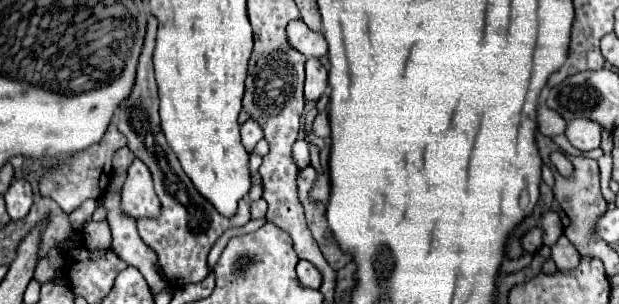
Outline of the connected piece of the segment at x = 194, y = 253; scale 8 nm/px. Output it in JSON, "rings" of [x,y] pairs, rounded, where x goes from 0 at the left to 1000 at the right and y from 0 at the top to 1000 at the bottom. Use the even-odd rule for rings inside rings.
{"rings":[[[249,53],[239,59],[239,105],[233,125],[233,158],[223,197],[220,263],[213,283],[210,316],[191,349],[187,388],[191,388],[191,428],[204,447],[207,487],[216,500],[220,520],[226,520],[246,566],[249,586],[249,625],[258,651],[262,697],[252,717],[226,717],[223,724],[223,763],[226,783],[252,829],[255,875],[278,941],[300,941],[310,928],[326,928],[336,908],[333,842],[346,796],[375,743],[394,743],[404,724],[404,678],[401,658],[391,658],[384,678],[384,697],[378,717],[362,717],[352,697],[346,697],[346,678],[326,645],[320,645],[320,625],[307,605],[307,586],[294,566],[294,546],[288,539],[288,520],[271,487],[268,454],[258,421],[258,382],[255,382],[255,289],[249,263],[249,224],[246,224],[246,171],[249,171],[249,125],[252,125],[252,79],[255,66]]]}

